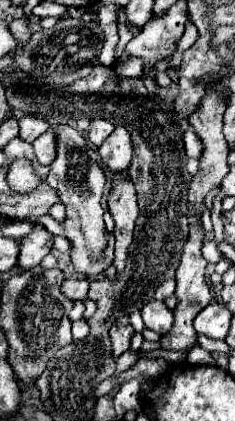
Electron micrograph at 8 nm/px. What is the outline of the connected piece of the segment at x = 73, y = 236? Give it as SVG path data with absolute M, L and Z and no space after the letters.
M60 125L56 129L56 139L58 139L58 157L50 165L50 173L46 177L46 183L58 193L62 205L66 207L66 219L56 221L50 215L40 217L38 221L52 233L66 237L72 245L70 259L74 265L74 271L80 273L82 277L96 277L106 273L112 267L110 257L104 255L106 241L108 241L108 231L104 225L104 209L102 209L102 193L104 193L104 171L100 167L100 157L96 149L72 127Z

